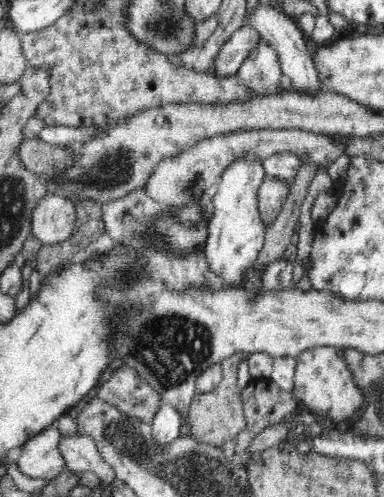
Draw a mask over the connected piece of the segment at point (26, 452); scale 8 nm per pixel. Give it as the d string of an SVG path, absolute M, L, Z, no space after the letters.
M55 425L46 428L40 435L22 446L17 469L30 476L52 480L65 470L64 457L60 453L59 445L62 435Z

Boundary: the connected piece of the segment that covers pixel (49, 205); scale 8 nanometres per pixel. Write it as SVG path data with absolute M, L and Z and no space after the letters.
M44 196L30 217L31 234L48 247L68 240L77 225L74 204L62 196Z

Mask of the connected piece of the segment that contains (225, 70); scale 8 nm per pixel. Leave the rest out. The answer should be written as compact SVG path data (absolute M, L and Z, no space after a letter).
M245 24L239 28L222 46L213 60L213 76L233 76L236 74L242 61L246 58L250 48L257 45L258 40L263 38L261 34Z

